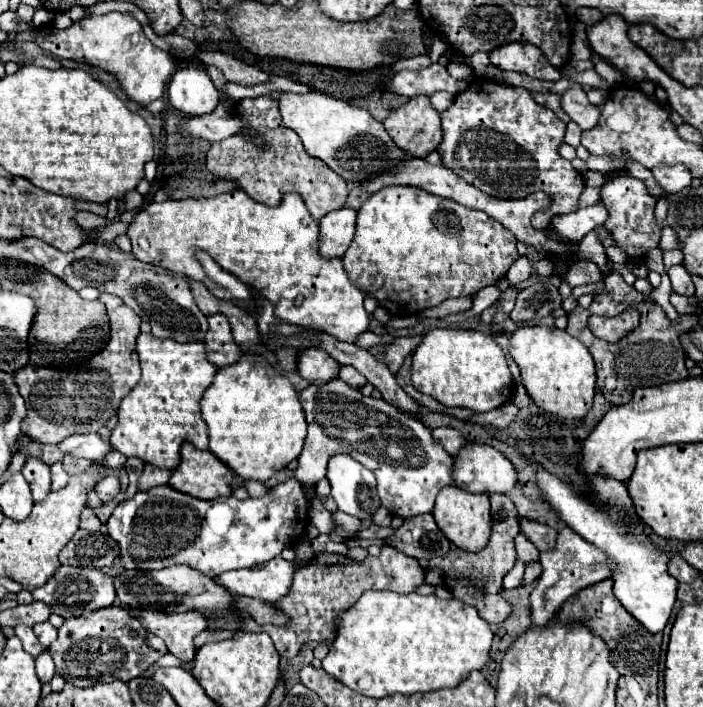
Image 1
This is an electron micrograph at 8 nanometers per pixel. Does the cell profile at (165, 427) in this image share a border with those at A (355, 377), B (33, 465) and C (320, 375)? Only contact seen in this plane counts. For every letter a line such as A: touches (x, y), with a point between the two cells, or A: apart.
A: apart
B: apart
C: apart

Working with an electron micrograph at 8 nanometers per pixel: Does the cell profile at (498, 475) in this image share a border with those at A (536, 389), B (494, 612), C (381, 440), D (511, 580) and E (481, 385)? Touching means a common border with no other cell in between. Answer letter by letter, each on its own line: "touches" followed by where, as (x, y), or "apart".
A: apart
B: touches (498, 492)
C: touches (451, 471)
D: apart
E: apart

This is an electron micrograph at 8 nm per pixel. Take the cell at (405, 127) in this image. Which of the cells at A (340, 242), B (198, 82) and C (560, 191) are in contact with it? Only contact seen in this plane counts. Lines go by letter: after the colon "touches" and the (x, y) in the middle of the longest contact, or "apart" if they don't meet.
A: apart
B: apart
C: touches (441, 130)

